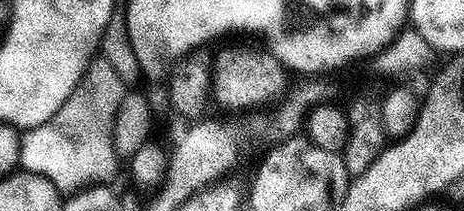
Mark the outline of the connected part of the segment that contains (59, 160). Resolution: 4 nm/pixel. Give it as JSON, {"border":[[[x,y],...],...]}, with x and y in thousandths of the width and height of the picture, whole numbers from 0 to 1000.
{"border":[[[203,270],[179,346],[170,403],[127,498],[119,555],[93,592],[47,616],[43,787],[84,839],[101,839],[136,915],[172,905],[177,886],[235,877],[252,829],[256,739],[244,682],[248,545],[265,479],[274,398],[248,346],[244,313]]]}

